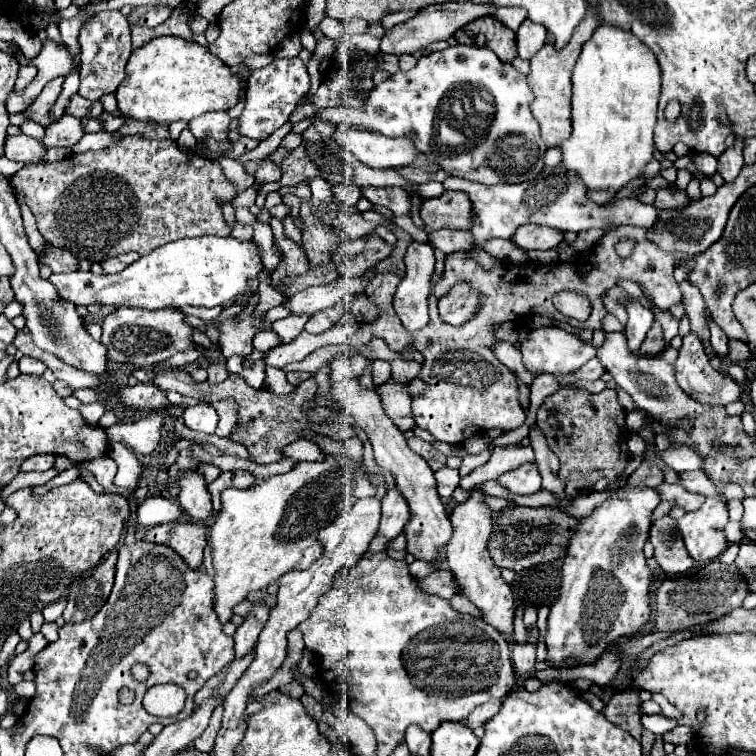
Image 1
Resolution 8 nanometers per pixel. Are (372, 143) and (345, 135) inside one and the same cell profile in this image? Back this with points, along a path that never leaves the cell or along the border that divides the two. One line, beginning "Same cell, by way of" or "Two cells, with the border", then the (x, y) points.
Same cell, by way of (357, 140)

